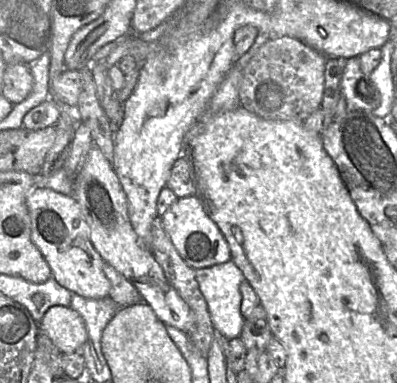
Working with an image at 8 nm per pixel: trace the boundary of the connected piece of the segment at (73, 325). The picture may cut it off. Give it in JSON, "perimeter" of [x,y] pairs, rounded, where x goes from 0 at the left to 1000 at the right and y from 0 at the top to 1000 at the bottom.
{"perimeter":[[[128,802],[106,830],[101,859],[156,924],[202,919],[222,880],[207,828],[176,802]]]}

